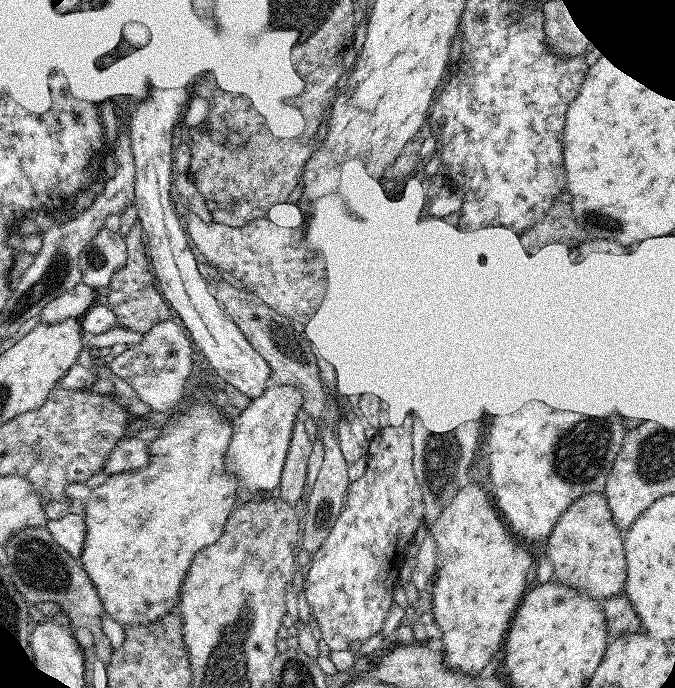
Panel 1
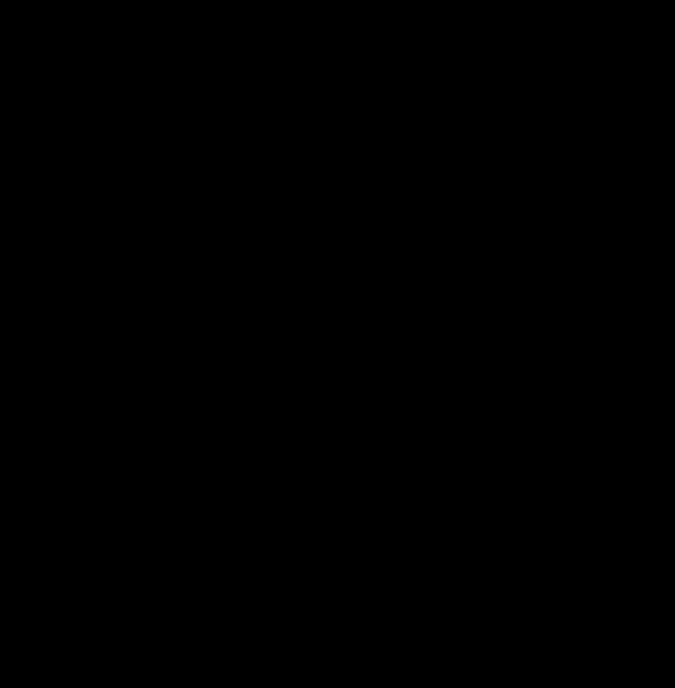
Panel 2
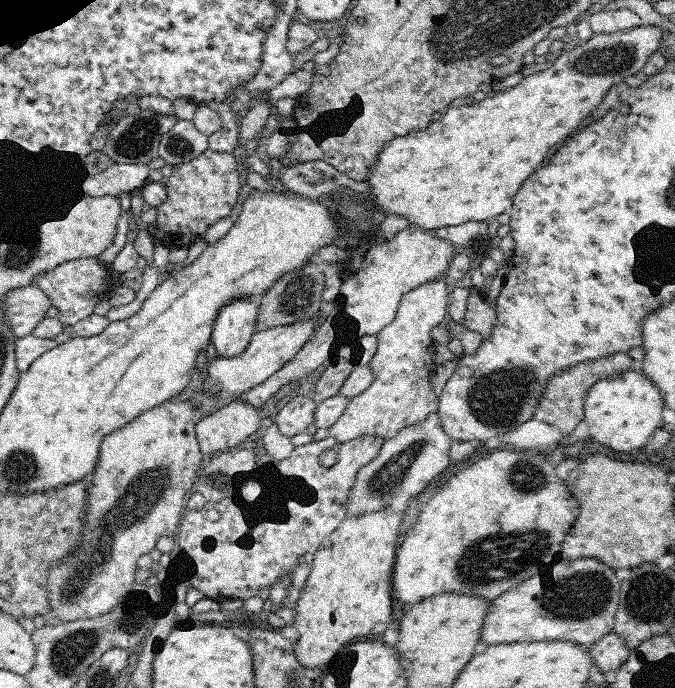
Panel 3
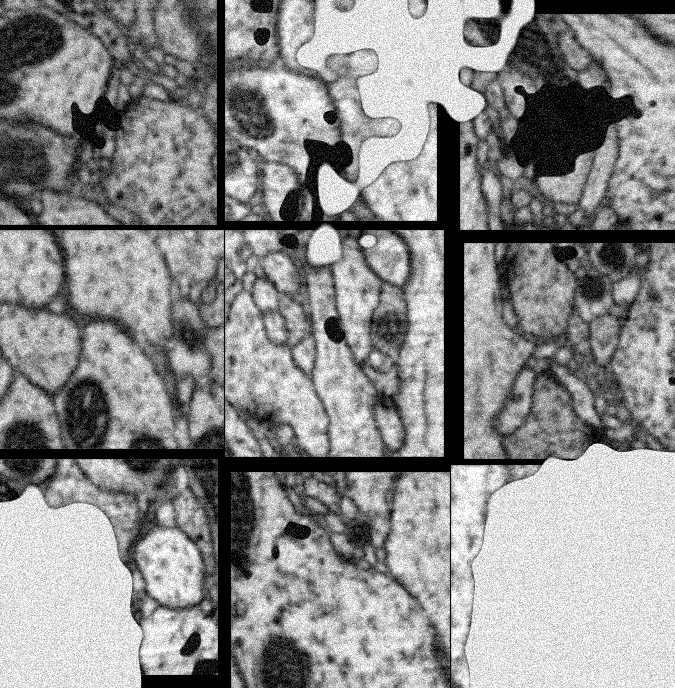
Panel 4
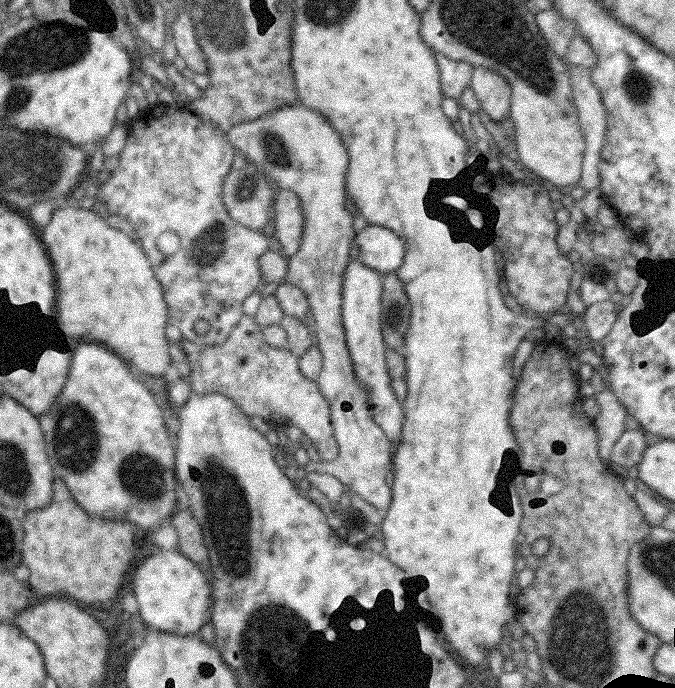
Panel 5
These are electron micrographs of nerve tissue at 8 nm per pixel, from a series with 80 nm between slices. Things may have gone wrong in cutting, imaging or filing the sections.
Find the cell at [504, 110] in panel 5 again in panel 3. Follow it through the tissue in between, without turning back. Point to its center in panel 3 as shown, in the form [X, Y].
[26, 306]

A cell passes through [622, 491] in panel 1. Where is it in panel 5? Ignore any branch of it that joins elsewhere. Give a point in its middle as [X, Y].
[11, 464]

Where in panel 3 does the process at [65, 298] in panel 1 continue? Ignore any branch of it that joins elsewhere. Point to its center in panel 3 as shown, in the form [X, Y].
[113, 181]

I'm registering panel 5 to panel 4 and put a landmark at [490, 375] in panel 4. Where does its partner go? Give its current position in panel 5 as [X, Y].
[487, 354]

